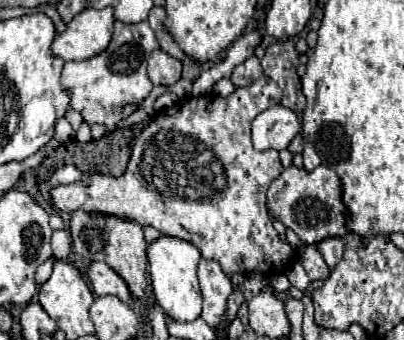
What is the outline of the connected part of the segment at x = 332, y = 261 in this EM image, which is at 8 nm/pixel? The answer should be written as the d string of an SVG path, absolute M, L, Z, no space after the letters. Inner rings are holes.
M329 237L329 239L323 239L321 243L317 243L317 251L323 255L329 269L335 269L337 263L341 261L343 247L345 247L345 243L341 237Z

